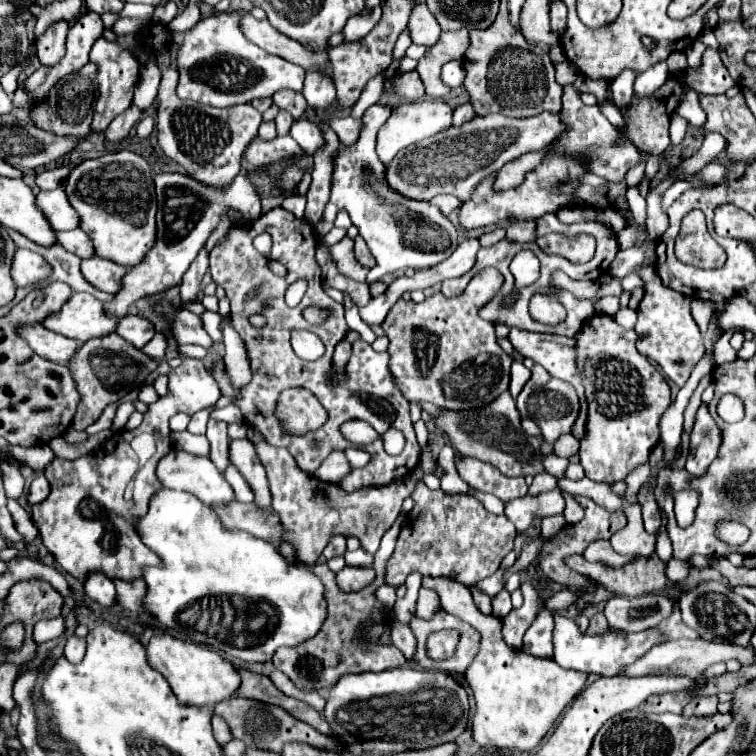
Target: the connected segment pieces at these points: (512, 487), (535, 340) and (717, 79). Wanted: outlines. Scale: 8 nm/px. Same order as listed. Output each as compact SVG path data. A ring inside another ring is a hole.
M458 457L456 469L458 469L460 477L472 489L492 493L502 501L512 501L512 499L524 497L528 492L528 485L523 477L510 478L500 475L500 471L496 471L496 467L480 461L480 459L474 459L474 457Z
M514 327L510 329L508 339L522 357L528 357L534 363L542 365L552 377L570 383L576 389L580 401L584 401L584 387L576 369L576 351L572 337L562 337L556 333L530 333Z
M709 48L704 51L702 65L698 69L686 67L684 71L672 73L672 79L680 83L680 87L676 87L676 91L680 91L680 99L690 89L696 91L698 95L724 95L730 87L736 85L730 79L728 69L720 61L718 51L710 51Z

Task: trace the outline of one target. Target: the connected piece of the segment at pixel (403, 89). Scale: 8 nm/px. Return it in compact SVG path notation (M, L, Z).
M416 71L400 75L396 79L396 89L398 89L398 95L404 97L404 99L420 99L420 97L424 97L424 85L420 83L420 77L416 75Z

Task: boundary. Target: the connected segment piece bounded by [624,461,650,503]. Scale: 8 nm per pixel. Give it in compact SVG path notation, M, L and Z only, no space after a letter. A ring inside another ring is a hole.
M646 461L646 463L642 463L642 465L638 465L626 479L624 479L624 483L626 483L626 491L624 494L624 498L630 503L637 503L637 492L640 488L640 485L644 483L644 473L650 473L650 463Z

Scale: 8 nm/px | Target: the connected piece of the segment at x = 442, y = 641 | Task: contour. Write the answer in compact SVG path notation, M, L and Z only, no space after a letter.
M446 629L446 631L438 631L438 633L432 633L428 637L428 655L432 659L442 659L442 657L450 657L454 653L454 645L458 641L458 635L456 631L452 629Z

